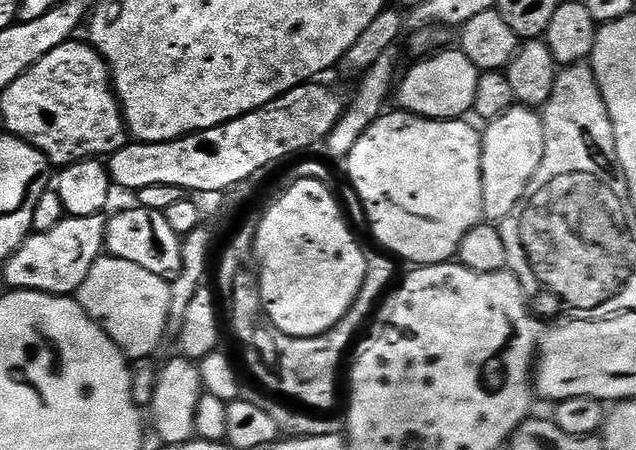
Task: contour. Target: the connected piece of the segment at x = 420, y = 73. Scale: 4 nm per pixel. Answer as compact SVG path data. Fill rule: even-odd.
M446 50L419 58L418 64L406 76L401 76L396 87L396 103L398 99L397 106L401 110L425 119L460 119L473 112L479 69L468 61L462 50Z

